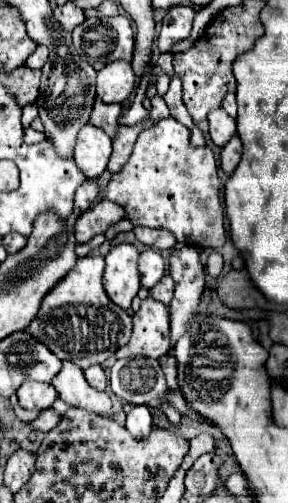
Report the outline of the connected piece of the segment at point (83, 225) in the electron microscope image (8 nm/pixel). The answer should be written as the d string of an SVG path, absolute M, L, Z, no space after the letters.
M107 199L99 201L97 205L93 205L87 213L83 213L77 219L77 223L75 223L77 243L87 243L97 233L105 233L107 227L115 225L123 217L125 217L123 207L119 207L117 203L111 203Z

